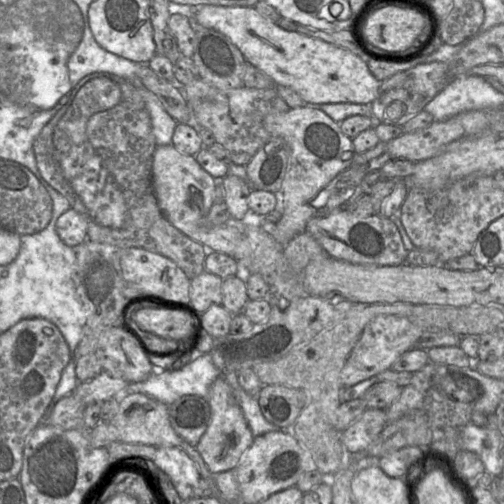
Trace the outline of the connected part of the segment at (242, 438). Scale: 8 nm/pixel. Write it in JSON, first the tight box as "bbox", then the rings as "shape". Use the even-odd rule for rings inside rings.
{"bbox":[195,376,254,473],"shape":[[[223,376],[218,377],[210,386],[207,402],[210,406],[210,421],[195,447],[211,473],[234,470],[252,444],[254,436],[234,398],[230,385]]]}

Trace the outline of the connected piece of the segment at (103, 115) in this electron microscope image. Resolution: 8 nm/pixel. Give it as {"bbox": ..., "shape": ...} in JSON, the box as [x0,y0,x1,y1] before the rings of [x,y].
{"bbox":[34,73,207,280],"shape":[[[109,73],[84,77],[67,104],[42,128],[34,141],[41,176],[63,195],[87,222],[87,239],[117,247],[138,247],[171,259],[191,280],[204,270],[207,249],[173,226],[161,212],[152,185],[156,144],[150,113],[140,91],[125,79]]]}

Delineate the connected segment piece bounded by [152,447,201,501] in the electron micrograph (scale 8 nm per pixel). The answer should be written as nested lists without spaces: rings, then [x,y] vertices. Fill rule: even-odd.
[[[157,447],[152,462],[167,474],[182,501],[193,498],[193,488],[201,476],[185,451],[177,447]]]

